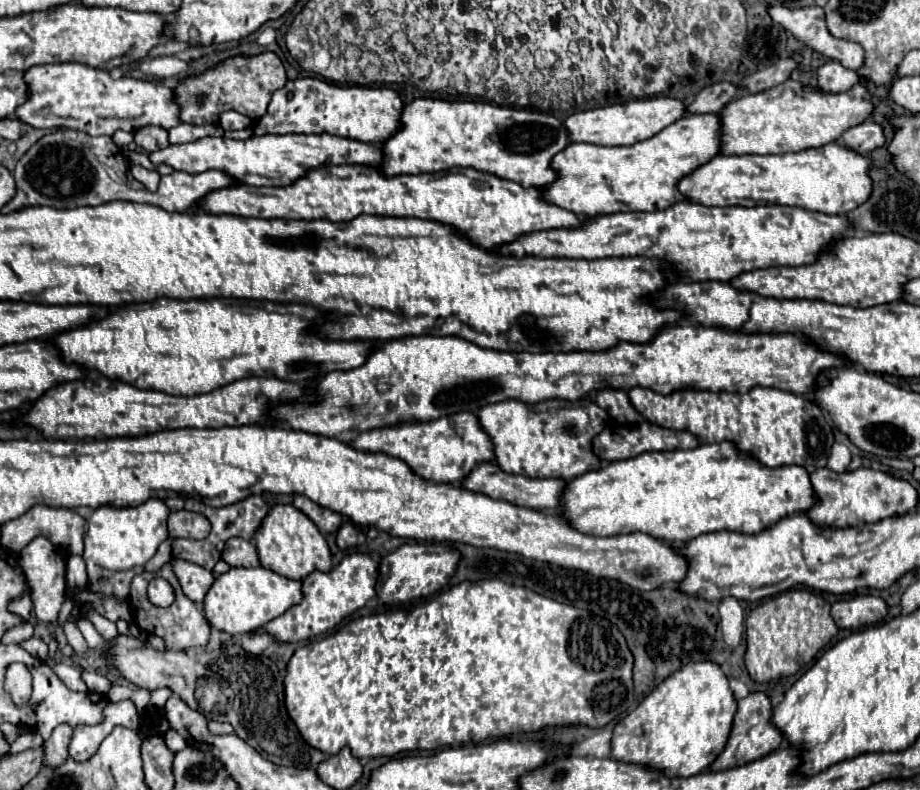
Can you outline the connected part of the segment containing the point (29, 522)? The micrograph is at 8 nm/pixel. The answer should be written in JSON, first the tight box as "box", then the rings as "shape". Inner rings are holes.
{"box":[1,506,85,554],"shape":[[[33,506],[29,512],[25,512],[23,516],[9,520],[1,526],[1,548],[9,550],[11,554],[19,554],[33,538],[37,536],[45,536],[49,538],[55,546],[67,548],[69,554],[83,554],[83,526],[85,520],[69,510],[69,508],[51,508],[51,506]]]}

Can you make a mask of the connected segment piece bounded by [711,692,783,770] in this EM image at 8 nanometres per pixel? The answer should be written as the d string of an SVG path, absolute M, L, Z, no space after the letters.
M751 692L743 700L739 700L739 710L737 718L733 722L733 730L729 736L729 742L719 754L719 758L711 764L711 770L727 770L733 766L743 766L747 762L753 762L773 750L779 748L783 742L783 732L773 724L773 704L765 692Z

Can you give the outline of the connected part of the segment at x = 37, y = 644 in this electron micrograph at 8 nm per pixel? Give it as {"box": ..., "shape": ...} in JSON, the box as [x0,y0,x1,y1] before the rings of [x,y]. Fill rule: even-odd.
{"box":[19,640,47,660],"shape":[[[23,640],[19,646],[27,650],[31,656],[39,660],[47,660],[47,644],[43,640]]]}

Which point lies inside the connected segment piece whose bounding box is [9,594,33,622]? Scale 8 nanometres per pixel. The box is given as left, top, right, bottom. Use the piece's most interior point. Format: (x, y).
(23, 606)

